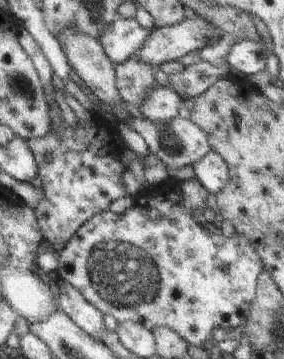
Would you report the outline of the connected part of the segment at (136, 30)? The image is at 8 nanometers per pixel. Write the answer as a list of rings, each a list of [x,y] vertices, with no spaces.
[[[119,17],[104,29],[98,40],[114,68],[131,59],[142,48],[152,30],[141,27],[134,18],[125,20]]]

